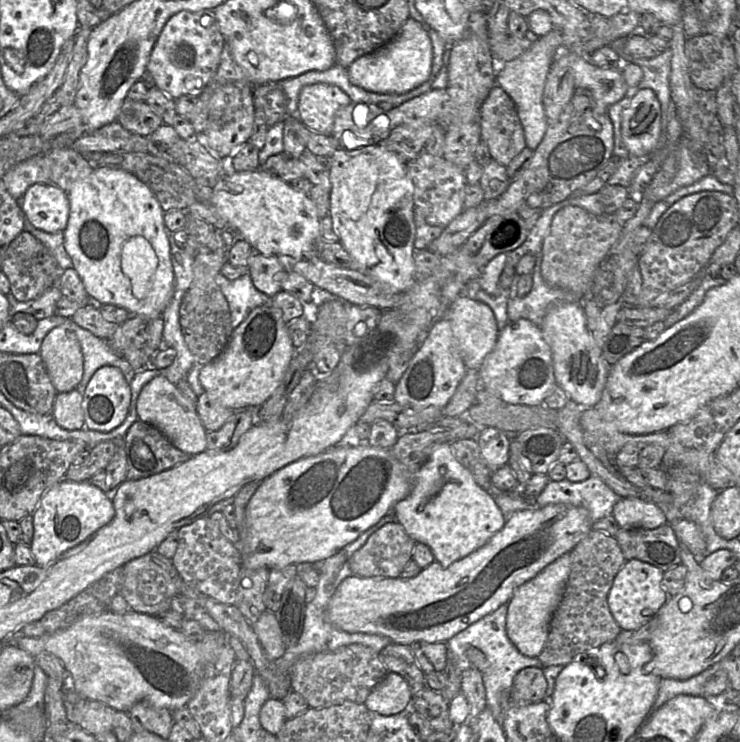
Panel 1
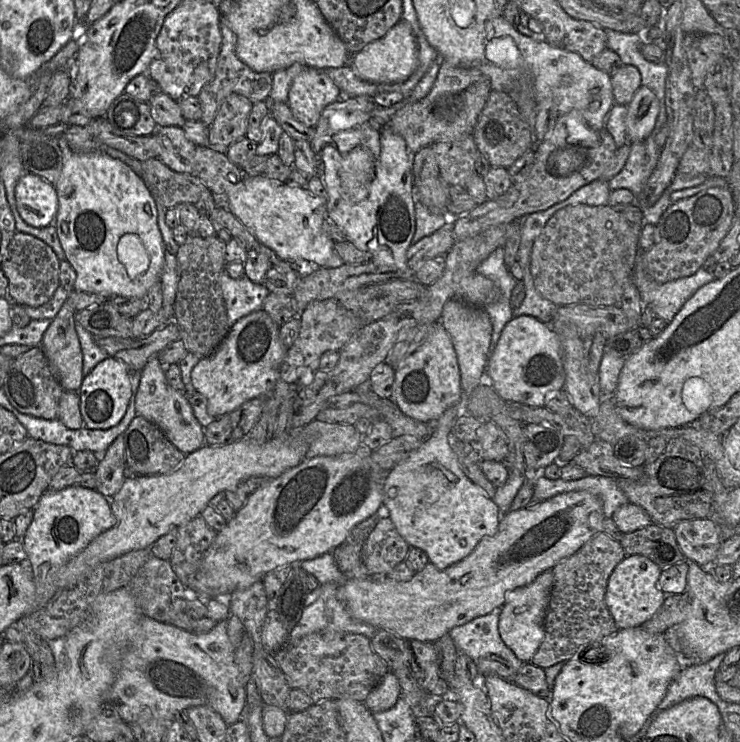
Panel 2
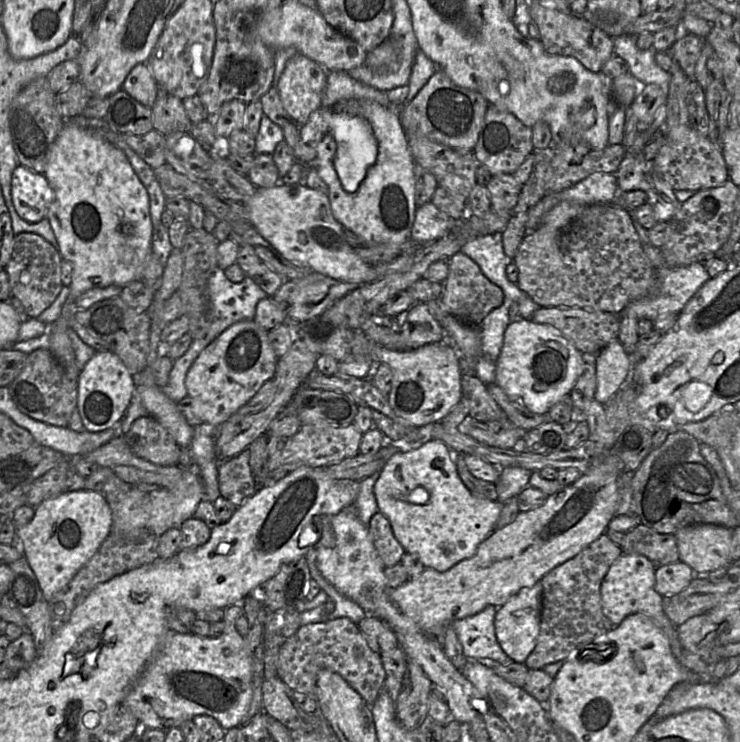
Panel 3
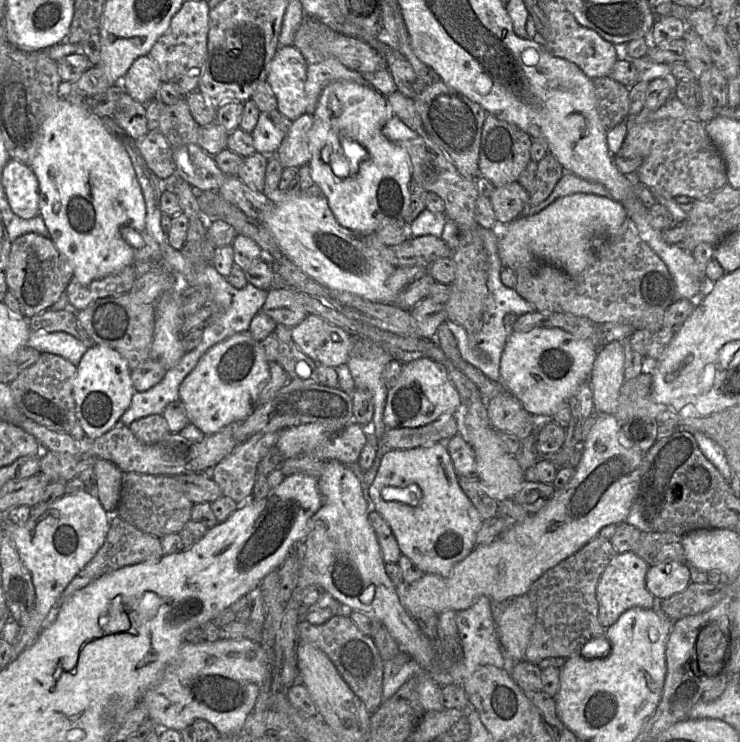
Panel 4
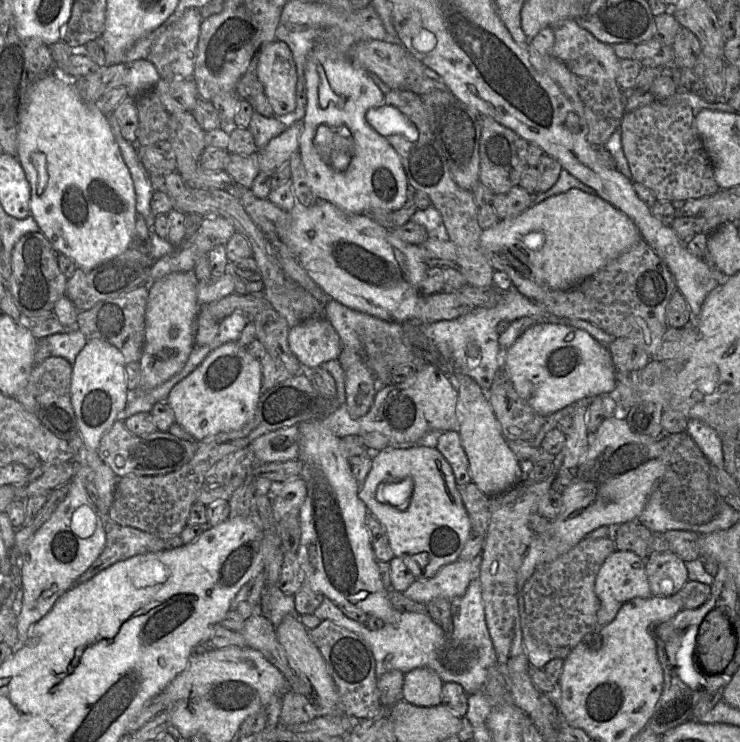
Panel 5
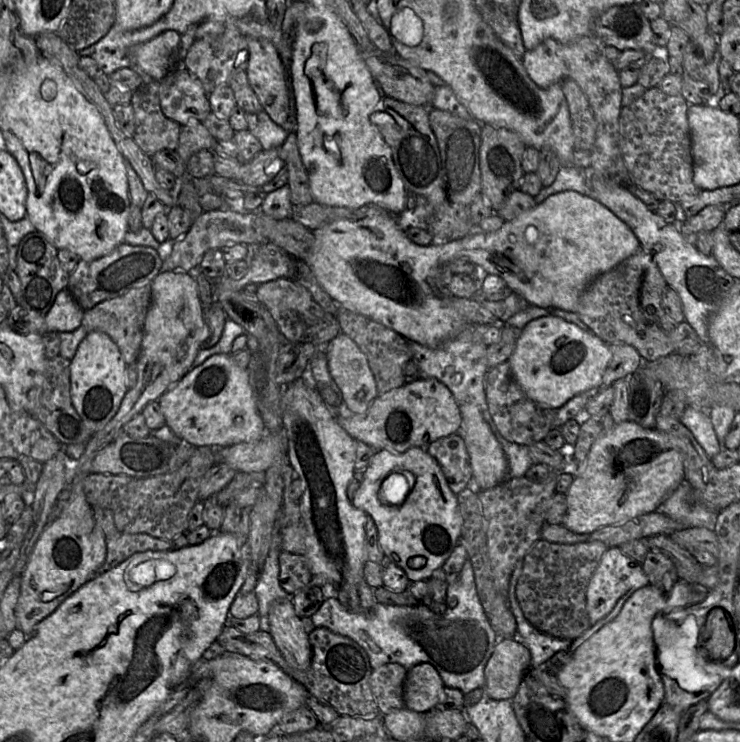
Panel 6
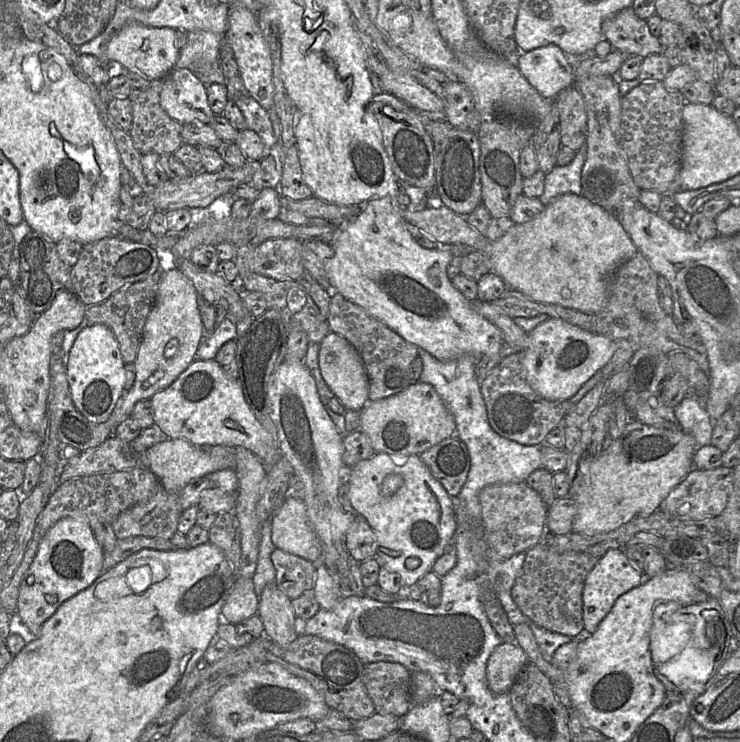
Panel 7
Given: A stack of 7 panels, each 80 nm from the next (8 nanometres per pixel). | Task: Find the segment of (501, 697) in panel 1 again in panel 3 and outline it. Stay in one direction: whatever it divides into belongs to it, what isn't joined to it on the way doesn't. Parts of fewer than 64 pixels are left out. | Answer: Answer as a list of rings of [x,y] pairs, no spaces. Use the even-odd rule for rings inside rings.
[[[489,605],[475,615],[452,622],[466,658],[491,659],[502,665],[514,663],[496,638],[494,621],[497,608]]]

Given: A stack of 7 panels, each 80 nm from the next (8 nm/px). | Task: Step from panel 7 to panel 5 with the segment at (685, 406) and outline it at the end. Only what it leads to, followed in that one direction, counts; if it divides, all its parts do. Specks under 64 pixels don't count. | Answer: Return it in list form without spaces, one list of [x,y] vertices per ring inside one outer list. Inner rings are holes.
[[[688,419],[686,431],[693,438],[706,459],[719,469],[724,469],[722,442],[717,432],[697,419]]]

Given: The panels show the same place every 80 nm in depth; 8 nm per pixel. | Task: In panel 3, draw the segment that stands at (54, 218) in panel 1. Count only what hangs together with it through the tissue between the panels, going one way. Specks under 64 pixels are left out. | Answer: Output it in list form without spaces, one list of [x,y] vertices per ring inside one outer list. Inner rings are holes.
[[[18,165],[12,174],[11,195],[18,215],[29,223],[47,218],[53,190],[43,174]]]

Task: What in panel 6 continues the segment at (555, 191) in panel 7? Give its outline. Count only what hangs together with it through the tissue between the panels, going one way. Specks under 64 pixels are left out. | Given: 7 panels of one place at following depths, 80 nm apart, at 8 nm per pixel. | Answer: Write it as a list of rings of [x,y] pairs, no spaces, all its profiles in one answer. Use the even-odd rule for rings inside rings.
[[[561,166],[554,182],[550,186],[543,187],[540,193],[534,197],[535,202],[542,203],[553,194],[569,190],[595,199],[595,192],[586,186],[582,168]]]

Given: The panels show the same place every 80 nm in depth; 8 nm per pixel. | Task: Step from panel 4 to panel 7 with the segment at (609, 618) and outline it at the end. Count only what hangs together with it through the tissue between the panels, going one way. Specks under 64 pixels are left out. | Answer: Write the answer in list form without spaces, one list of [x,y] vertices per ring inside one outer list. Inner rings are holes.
[[[610,549],[586,577],[582,601],[585,635],[593,634],[600,622],[609,613],[619,596],[643,583],[643,574],[636,570],[623,549]]]

